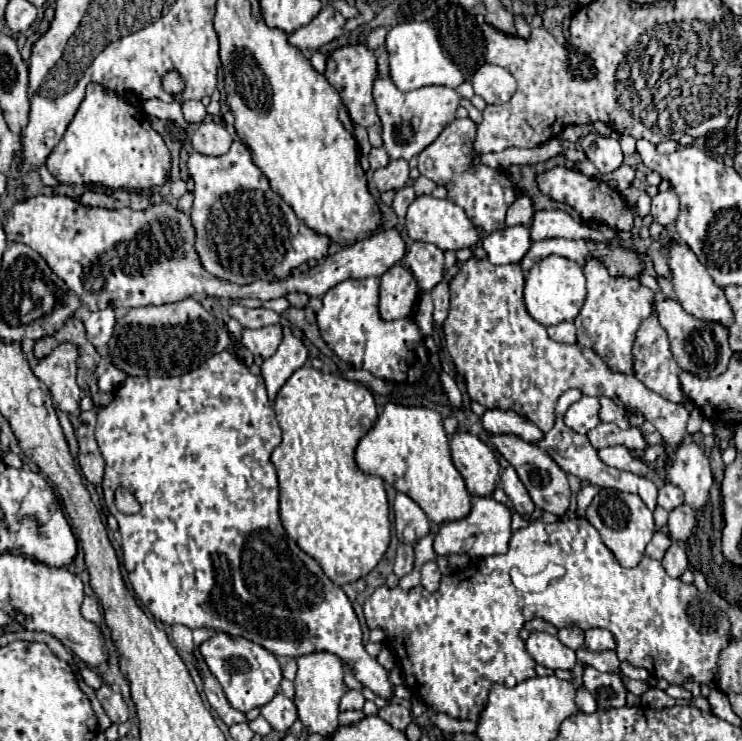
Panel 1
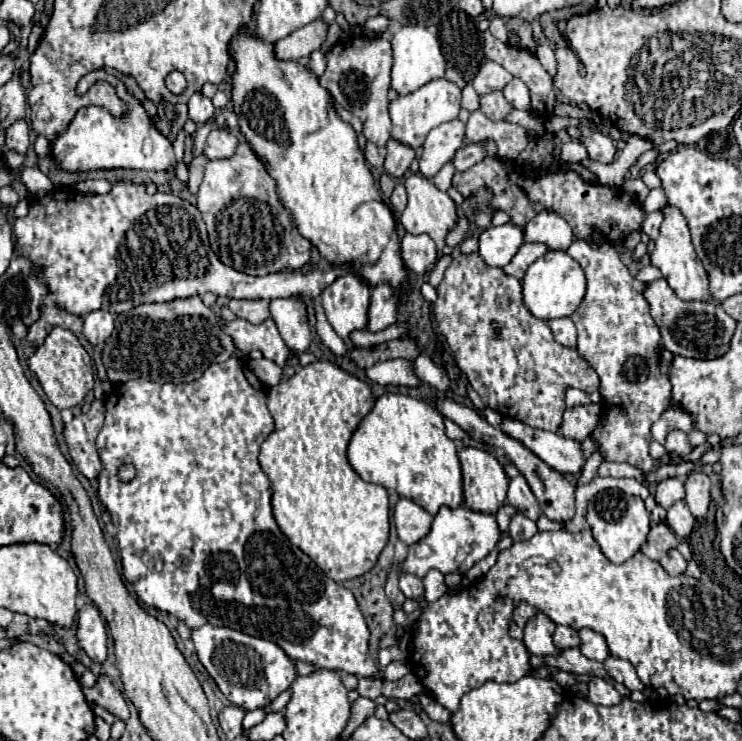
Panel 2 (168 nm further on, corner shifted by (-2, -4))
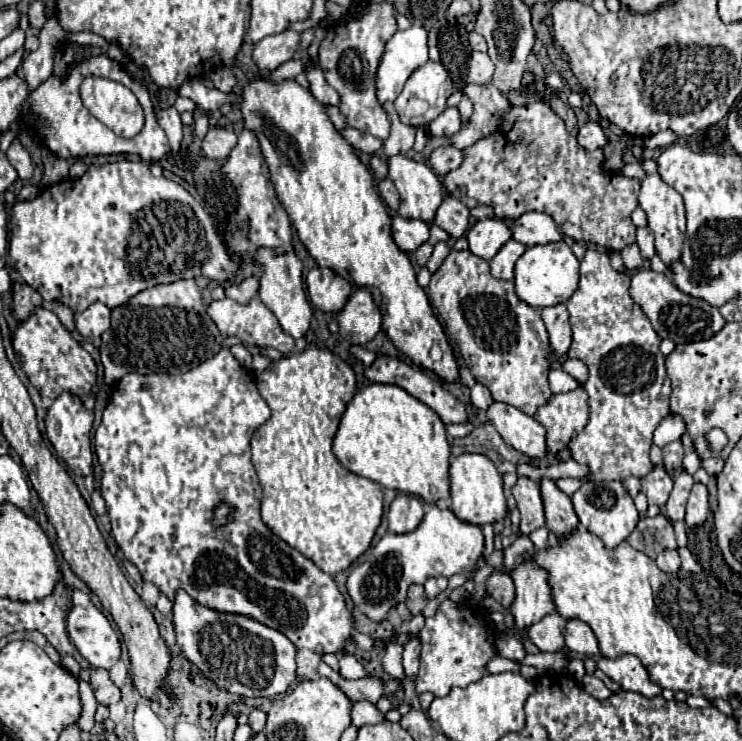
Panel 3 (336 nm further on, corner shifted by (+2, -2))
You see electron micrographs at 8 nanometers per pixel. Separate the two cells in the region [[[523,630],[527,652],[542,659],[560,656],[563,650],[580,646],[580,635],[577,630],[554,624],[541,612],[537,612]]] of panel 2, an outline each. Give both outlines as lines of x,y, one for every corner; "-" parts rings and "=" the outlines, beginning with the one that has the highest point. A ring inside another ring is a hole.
537,612
534,619
526,624
523,629
523,641
530,655
539,656
542,659
562,655
563,651
554,645
553,635
556,625
541,612
=
556,625
553,639
554,645
562,651
580,646
578,631
568,626

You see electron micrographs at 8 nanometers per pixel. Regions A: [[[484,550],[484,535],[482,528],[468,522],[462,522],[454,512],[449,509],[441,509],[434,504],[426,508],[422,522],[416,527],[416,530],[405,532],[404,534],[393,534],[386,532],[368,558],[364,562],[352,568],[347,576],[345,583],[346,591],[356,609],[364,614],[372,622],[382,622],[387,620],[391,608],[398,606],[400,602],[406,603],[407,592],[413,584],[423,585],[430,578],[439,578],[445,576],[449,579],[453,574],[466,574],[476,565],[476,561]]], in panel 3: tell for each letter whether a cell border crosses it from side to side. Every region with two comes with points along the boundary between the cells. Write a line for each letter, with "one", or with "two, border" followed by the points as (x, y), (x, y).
A: one

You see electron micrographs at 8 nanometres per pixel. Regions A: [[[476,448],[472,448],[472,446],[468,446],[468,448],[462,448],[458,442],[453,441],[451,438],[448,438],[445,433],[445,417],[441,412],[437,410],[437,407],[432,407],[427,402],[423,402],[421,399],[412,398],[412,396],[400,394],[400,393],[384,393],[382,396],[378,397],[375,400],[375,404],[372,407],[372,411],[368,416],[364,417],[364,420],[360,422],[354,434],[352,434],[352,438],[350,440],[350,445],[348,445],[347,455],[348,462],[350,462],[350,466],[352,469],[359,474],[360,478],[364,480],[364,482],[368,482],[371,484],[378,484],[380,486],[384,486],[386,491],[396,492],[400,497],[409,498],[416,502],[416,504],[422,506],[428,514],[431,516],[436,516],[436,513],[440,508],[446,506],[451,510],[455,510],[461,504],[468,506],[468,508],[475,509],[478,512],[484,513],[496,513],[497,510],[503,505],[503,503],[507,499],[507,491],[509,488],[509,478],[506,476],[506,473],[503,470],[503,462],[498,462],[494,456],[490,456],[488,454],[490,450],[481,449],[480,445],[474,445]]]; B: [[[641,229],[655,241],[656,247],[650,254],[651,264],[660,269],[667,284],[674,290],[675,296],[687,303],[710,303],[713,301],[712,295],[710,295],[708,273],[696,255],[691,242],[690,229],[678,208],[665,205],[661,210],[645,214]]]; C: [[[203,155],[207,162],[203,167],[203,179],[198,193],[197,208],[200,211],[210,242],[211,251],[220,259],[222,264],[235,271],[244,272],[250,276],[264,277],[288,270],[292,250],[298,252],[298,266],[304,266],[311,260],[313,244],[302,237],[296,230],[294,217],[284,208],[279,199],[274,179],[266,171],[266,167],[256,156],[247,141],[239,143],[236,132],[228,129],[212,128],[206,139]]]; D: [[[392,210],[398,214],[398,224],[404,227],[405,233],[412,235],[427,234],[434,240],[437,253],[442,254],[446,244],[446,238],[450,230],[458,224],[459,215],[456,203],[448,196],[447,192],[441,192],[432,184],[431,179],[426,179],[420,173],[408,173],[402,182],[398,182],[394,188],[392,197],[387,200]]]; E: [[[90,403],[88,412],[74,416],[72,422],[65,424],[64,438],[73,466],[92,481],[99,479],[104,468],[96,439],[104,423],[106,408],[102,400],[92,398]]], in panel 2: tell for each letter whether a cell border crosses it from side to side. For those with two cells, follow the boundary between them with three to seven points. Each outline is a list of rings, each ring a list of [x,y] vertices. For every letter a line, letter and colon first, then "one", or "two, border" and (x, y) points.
A: two, border (458, 447), (456, 452), (461, 469), (463, 503)
B: two, border (661, 209), (663, 220), (659, 225), (659, 231), (655, 240)
C: two, border (238, 142), (232, 155), (207, 160)
D: two, border (403, 181), (406, 191), (406, 205), (399, 215)
E: one

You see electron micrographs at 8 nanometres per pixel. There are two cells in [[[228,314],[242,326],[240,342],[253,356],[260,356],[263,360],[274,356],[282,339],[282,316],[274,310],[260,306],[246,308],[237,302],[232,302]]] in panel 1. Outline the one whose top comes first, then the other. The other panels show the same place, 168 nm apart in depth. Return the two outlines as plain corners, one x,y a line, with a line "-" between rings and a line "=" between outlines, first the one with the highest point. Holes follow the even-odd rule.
232,302
228,308
228,314
236,319
243,328
262,328
271,324
278,324
282,316
274,310
260,306
259,308
246,308
237,302
=
280,323
263,326
262,328
243,328
240,342
253,356
260,356
263,360
274,356
282,339

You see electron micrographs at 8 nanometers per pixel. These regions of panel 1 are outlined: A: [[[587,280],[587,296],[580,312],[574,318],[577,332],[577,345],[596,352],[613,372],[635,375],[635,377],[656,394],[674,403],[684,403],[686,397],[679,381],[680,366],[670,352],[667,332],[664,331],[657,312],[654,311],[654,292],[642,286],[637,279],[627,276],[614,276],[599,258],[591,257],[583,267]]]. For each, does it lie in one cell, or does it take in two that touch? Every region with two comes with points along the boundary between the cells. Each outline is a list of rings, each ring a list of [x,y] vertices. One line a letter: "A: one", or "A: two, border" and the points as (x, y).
A: two, border (653, 310), (639, 324), (632, 346), (634, 358), (632, 367), (635, 374)

